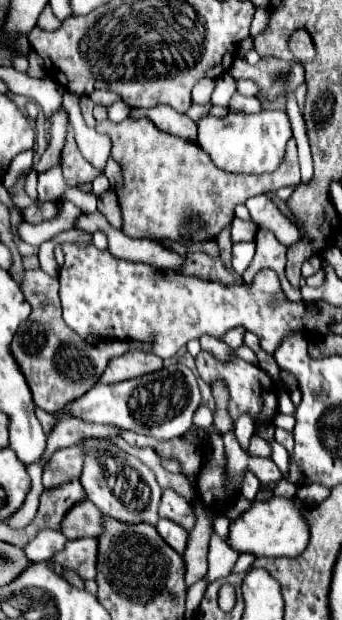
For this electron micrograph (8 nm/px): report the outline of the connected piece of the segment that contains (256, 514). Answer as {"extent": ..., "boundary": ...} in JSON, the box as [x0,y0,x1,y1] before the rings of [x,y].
{"extent":[229,496,309,556],"boundary":[[[273,496],[265,502],[255,500],[247,512],[231,522],[229,546],[237,552],[251,552],[255,556],[299,556],[309,544],[309,524],[293,498]]]}

